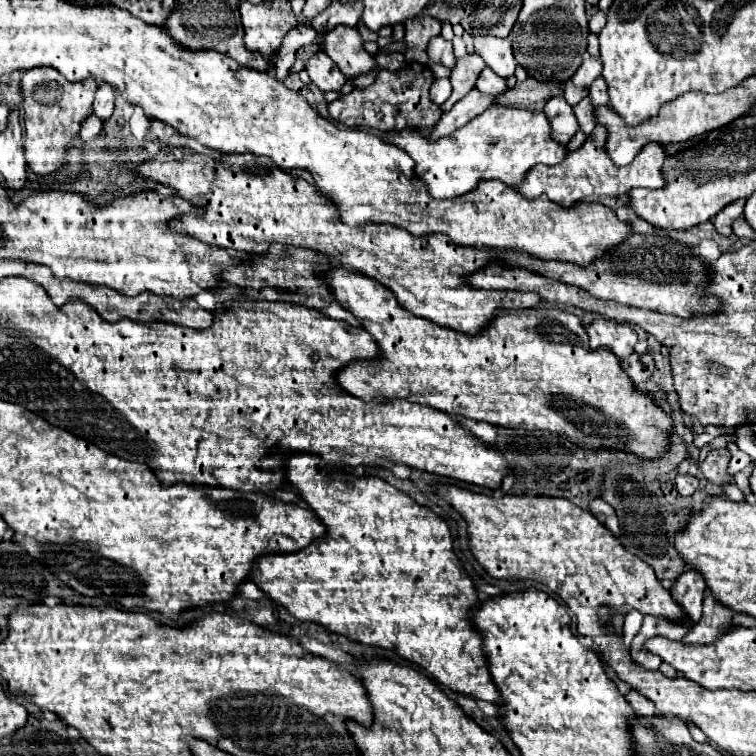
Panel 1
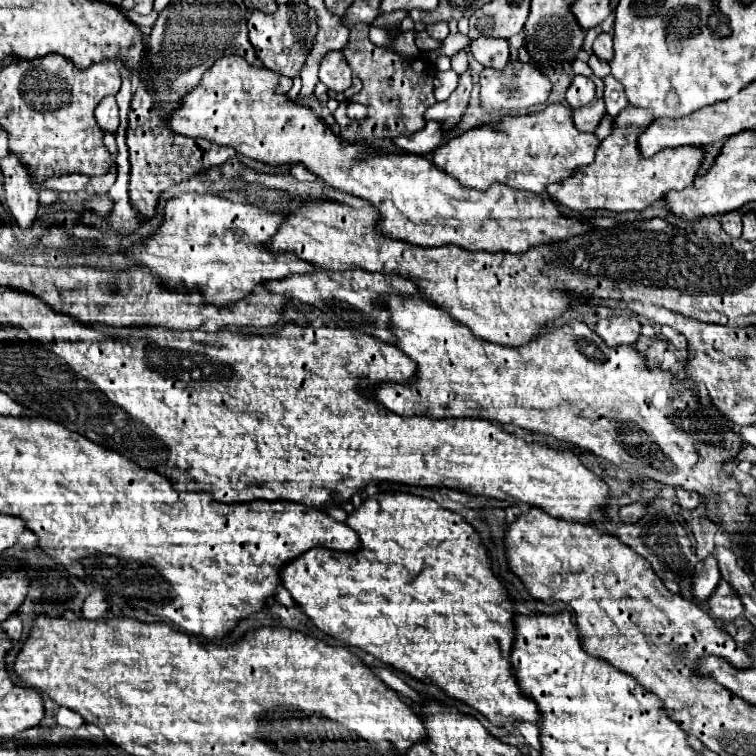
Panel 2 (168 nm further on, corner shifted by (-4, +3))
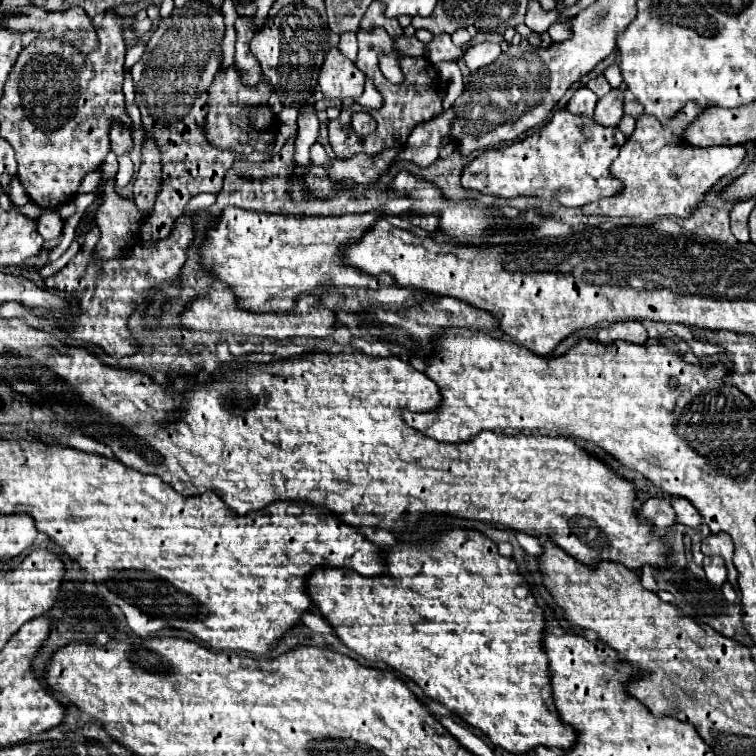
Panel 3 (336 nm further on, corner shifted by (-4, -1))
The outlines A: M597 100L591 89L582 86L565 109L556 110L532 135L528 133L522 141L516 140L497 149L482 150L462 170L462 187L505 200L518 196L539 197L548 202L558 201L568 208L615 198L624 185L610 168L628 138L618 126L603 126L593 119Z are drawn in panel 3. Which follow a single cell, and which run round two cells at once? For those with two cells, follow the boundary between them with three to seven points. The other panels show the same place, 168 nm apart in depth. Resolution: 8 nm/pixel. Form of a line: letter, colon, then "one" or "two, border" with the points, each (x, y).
A: two, border (565, 108), (573, 114), (583, 114), (591, 117)

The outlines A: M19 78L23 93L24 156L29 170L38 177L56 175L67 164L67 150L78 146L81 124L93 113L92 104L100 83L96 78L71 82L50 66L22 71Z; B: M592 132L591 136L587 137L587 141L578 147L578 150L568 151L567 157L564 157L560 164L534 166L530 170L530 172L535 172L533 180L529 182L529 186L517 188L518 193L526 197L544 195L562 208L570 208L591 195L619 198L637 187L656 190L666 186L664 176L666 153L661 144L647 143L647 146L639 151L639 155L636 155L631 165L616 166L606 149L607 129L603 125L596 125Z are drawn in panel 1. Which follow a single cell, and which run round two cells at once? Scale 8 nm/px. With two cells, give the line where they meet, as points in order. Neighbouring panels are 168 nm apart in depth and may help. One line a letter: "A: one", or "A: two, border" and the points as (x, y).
A: one
B: one

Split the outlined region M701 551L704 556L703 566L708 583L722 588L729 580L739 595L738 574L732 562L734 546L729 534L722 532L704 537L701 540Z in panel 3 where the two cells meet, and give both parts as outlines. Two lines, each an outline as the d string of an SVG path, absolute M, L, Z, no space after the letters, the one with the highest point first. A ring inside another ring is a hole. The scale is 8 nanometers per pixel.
M722 532L716 534L709 534L701 540L701 551L703 556L720 556L725 560L727 566L728 580L735 586L735 590L740 594L739 586L737 585L737 576L735 566L732 558L734 546L729 534Z
M704 556L704 570L708 579L708 583L712 586L722 588L728 580L727 566L725 560L720 556Z

